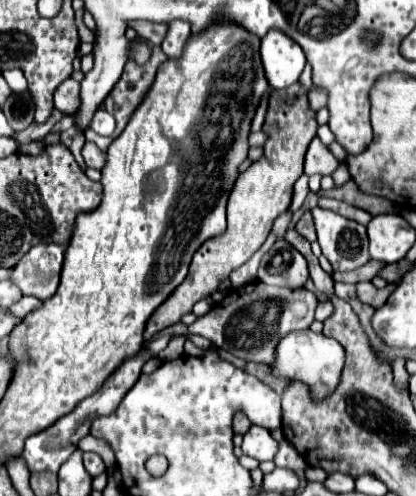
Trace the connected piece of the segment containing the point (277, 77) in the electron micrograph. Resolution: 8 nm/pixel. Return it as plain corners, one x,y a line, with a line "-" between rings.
269,30
261,38
261,60
271,88
287,88
295,84
305,66
305,54
297,42
289,40
281,30

